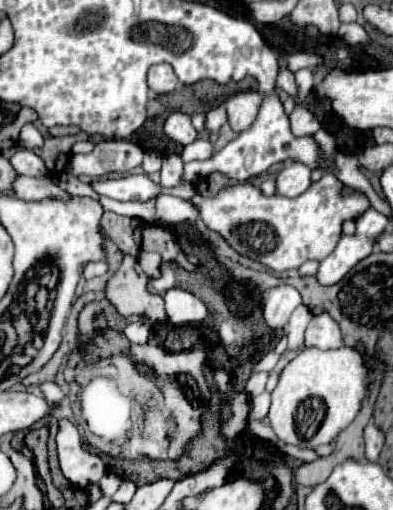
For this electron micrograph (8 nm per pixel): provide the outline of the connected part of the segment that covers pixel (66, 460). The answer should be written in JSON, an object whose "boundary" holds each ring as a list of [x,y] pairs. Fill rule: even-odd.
{"boundary":[[[74,424],[60,426],[56,444],[58,444],[60,468],[72,486],[86,488],[88,484],[96,484],[106,474],[104,462],[98,456],[82,450],[80,436]]]}

